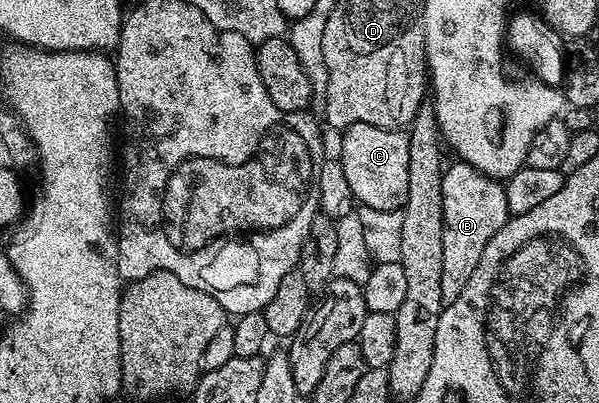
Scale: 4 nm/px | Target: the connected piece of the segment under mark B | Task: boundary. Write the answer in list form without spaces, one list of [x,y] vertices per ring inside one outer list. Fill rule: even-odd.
[[[454,162],[442,174],[442,193],[444,194],[444,266],[440,270],[440,294],[443,301],[454,300],[460,290],[472,278],[472,270],[476,270],[476,262],[480,262],[480,254],[484,254],[484,246],[492,242],[492,238],[510,219],[506,189],[492,176],[485,176],[471,164]]]

